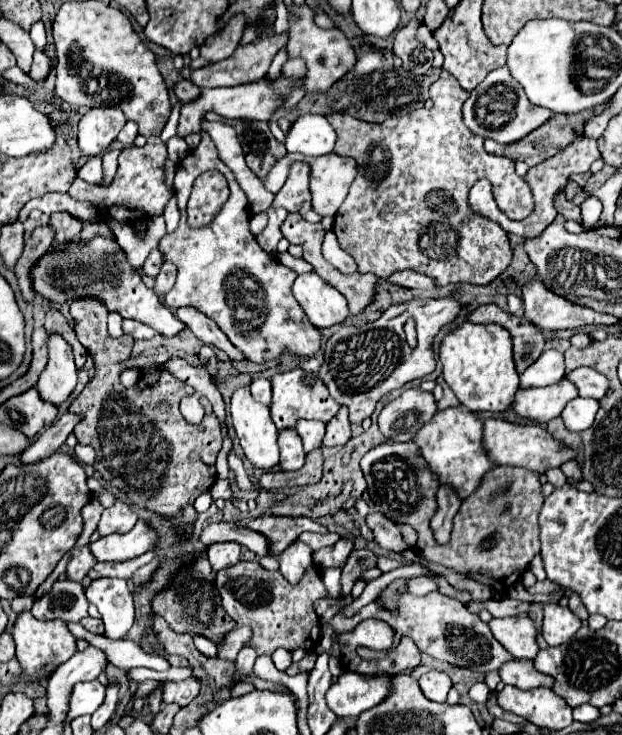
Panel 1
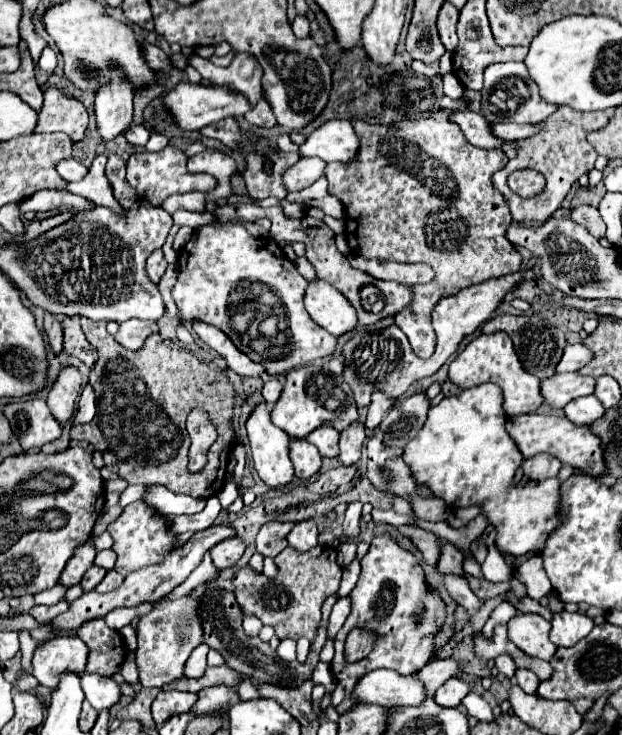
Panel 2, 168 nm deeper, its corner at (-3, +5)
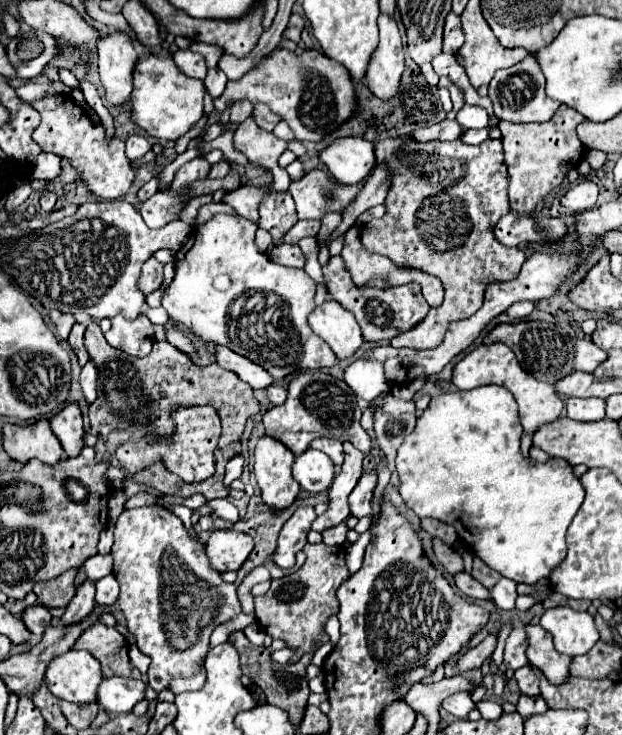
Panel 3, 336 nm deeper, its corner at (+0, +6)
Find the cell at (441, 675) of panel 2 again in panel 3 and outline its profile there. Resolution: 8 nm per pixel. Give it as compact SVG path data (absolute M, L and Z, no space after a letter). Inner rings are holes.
M488 635L480 645L476 645L474 649L468 649L466 653L460 653L456 657L456 667L460 673L466 673L466 671L472 671L472 669L480 669L484 659L494 651L496 647L496 637L494 635Z

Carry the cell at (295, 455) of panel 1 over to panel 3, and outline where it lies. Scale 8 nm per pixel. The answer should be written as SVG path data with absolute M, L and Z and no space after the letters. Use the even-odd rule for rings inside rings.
M306 449L304 453L296 455L292 473L302 489L310 493L320 493L332 485L334 463L318 449Z

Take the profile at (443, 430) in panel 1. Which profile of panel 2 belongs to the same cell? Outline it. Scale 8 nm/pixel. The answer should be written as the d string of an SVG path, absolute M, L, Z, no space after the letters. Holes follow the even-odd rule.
M479 384L467 390L461 390L455 396L445 396L437 406L429 410L429 416L419 430L419 434L403 448L403 460L411 470L411 476L417 484L427 486L433 496L443 498L451 508L465 508L465 506L479 506L481 514L487 518L489 524L495 526L495 546L501 556L521 558L529 552L541 552L545 542L559 522L563 522L561 512L561 482L559 478L547 480L529 480L525 484L515 484L513 476L523 462L515 440L505 430L507 414L503 410L503 392L495 384Z

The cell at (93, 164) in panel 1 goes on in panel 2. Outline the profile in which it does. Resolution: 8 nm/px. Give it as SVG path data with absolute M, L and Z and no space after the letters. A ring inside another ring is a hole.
M67 158L67 160L57 162L57 164L55 164L55 170L57 170L57 174L59 174L63 180L67 180L67 182L83 180L85 174L87 174L87 168L85 168L81 162L73 160L73 158Z

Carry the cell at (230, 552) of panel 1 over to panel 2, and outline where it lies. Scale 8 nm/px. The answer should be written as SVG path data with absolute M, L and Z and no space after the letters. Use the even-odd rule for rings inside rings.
M231 536L231 538L225 538L223 542L219 542L211 548L211 558L219 570L225 570L229 566L235 566L241 560L245 548L247 546L243 544L241 538Z

